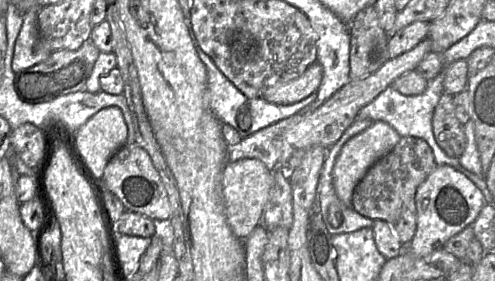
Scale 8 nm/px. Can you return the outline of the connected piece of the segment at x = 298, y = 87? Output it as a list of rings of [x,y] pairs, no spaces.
[[[315,61],[298,78],[267,87],[262,98],[281,105],[299,102],[317,91],[322,80],[322,74],[321,64]]]

